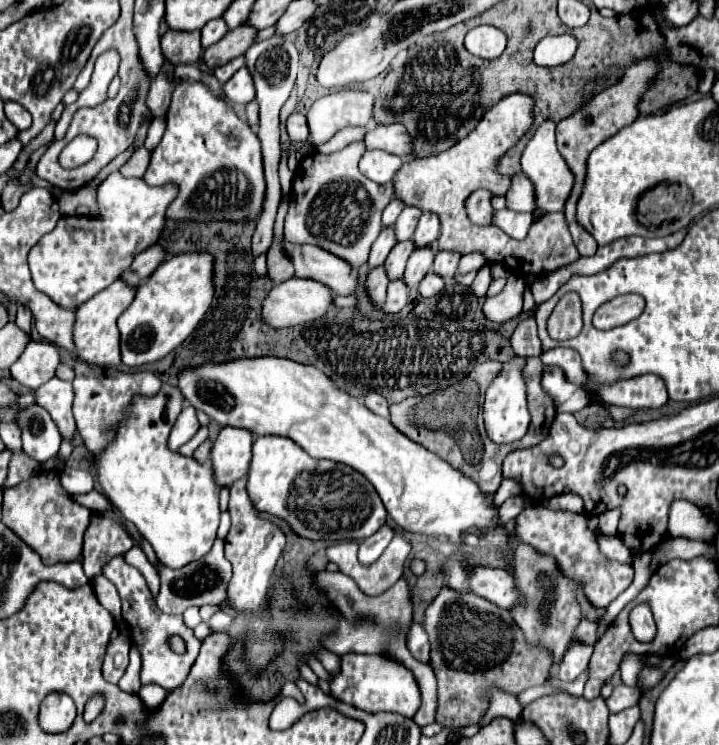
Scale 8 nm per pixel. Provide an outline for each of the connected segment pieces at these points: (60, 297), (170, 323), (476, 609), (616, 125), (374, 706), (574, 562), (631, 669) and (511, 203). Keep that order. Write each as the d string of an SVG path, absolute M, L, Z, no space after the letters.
M120 172L110 174L98 187L100 218L62 216L56 228L30 250L28 264L34 286L56 304L78 308L82 302L90 300L94 294L118 280L140 252L144 252L160 240L166 226L166 210L172 204L172 200L176 200L176 194L178 186L174 182L168 182L164 186L148 186L142 178L124 178Z
M182 252L170 256L156 272L138 284L134 302L118 318L122 362L144 366L164 358L180 346L202 322L214 300L214 256L212 252Z
M442 586L440 594L426 608L424 628L430 636L430 646L432 646L430 662L436 668L436 678L440 684L436 722L446 728L476 724L490 706L488 698L492 688L504 690L508 694L518 694L530 686L540 686L548 680L548 670L552 668L550 654L540 648L528 648L510 612L472 592L456 592L450 586Z
M642 60L642 62L636 62L632 64L622 82L620 84L614 84L606 90L602 90L600 94L594 96L594 100L582 108L576 116L570 116L568 120L562 120L560 124L556 124L556 142L558 142L558 148L560 148L560 154L564 156L564 160L568 160L568 166L572 168L574 176L576 176L576 184L572 188L572 196L568 198L568 204L564 208L564 214L566 214L566 220L568 220L568 228L570 228L570 234L574 238L574 244L580 252L580 256L592 256L596 254L596 240L590 232L586 232L586 228L576 220L576 204L580 200L580 194L582 194L582 188L584 188L584 182L586 182L586 168L588 168L588 156L590 152L602 144L604 140L608 140L610 136L614 136L620 128L628 126L632 120L636 120L638 116L638 110L636 110L636 100L638 96L646 90L646 84L648 80L656 74L658 70L658 62L654 60Z
M344 654L340 656L340 670L330 676L330 694L354 708L366 712L400 712L414 716L420 708L420 688L414 674L400 662L380 654Z
M530 504L524 508L524 512L520 512L516 532L522 542L530 542L536 550L552 554L566 576L580 580L588 600L596 608L606 608L618 594L622 594L632 584L632 564L620 564L602 556L596 548L594 534L588 530L582 514L574 514L568 510L550 510L540 504Z
M632 652L624 654L624 660L620 664L622 684L626 684L626 686L636 686L638 684L638 676L646 668L644 660L646 660L646 656L640 656L640 654L632 654Z
M524 174L514 176L512 188L506 196L506 206L514 212L534 212L536 210L536 190L534 190L534 184Z

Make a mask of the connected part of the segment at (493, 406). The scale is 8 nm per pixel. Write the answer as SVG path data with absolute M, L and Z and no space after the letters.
M514 356L510 362L504 364L502 372L496 376L496 380L486 390L486 398L484 398L484 406L482 406L484 424L486 424L486 430L488 430L488 436L496 444L516 442L528 430L530 416L528 416L528 408L526 408L526 388L524 388L524 380L522 380L524 362L526 362L526 358Z

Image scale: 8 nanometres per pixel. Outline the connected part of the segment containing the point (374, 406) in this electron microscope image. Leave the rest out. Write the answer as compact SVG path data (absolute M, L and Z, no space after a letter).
M378 392L366 394L366 406L368 406L374 414L378 414L378 416L382 416L382 418L388 418L388 402L386 402L386 398L384 398L382 394L378 394Z

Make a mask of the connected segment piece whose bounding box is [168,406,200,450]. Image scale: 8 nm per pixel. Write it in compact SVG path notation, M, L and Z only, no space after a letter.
M186 406L180 412L180 416L178 416L178 420L176 420L176 424L174 424L172 432L170 432L168 446L172 450L178 450L182 444L186 444L194 436L194 432L198 428L200 428L200 424L198 424L198 418L196 418L196 410L192 406Z

